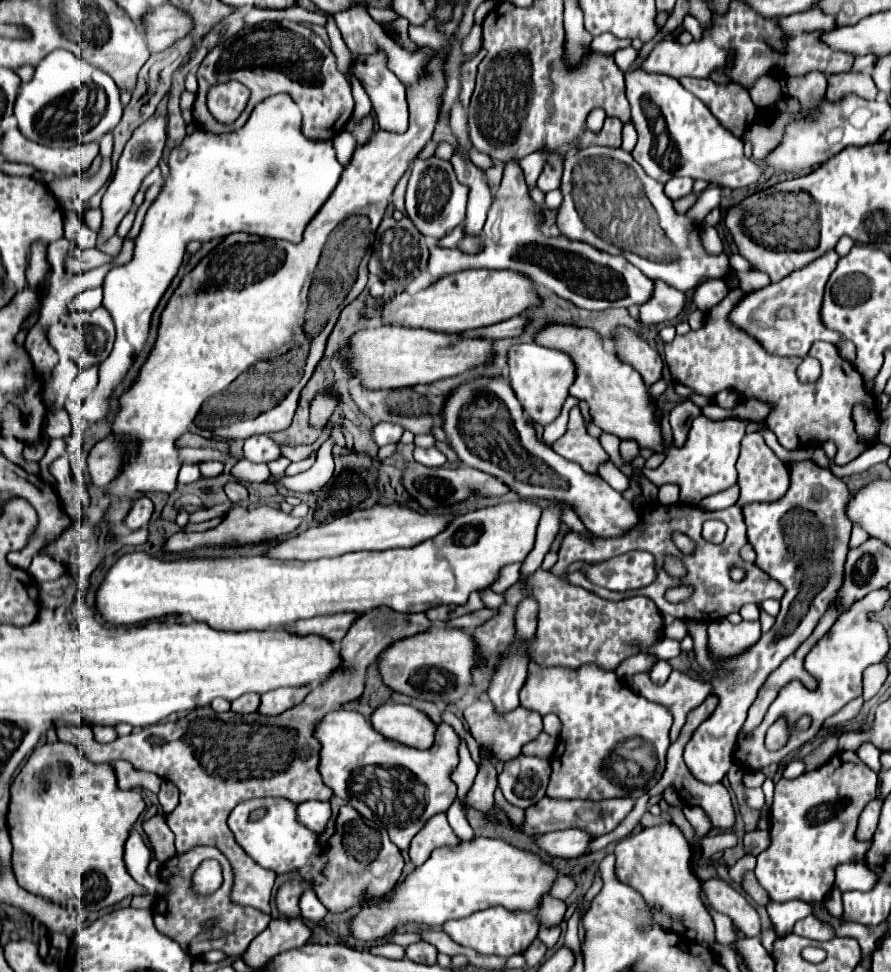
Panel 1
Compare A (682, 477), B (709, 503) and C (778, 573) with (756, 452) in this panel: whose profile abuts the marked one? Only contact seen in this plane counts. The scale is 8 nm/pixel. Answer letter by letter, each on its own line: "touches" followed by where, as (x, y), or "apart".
A: touches (738, 458)
B: touches (738, 492)
C: touches (779, 497)

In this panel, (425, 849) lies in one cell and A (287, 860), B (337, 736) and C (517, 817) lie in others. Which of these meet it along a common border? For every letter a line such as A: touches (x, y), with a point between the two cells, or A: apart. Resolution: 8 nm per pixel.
A: apart
B: touches (423, 827)
C: apart

